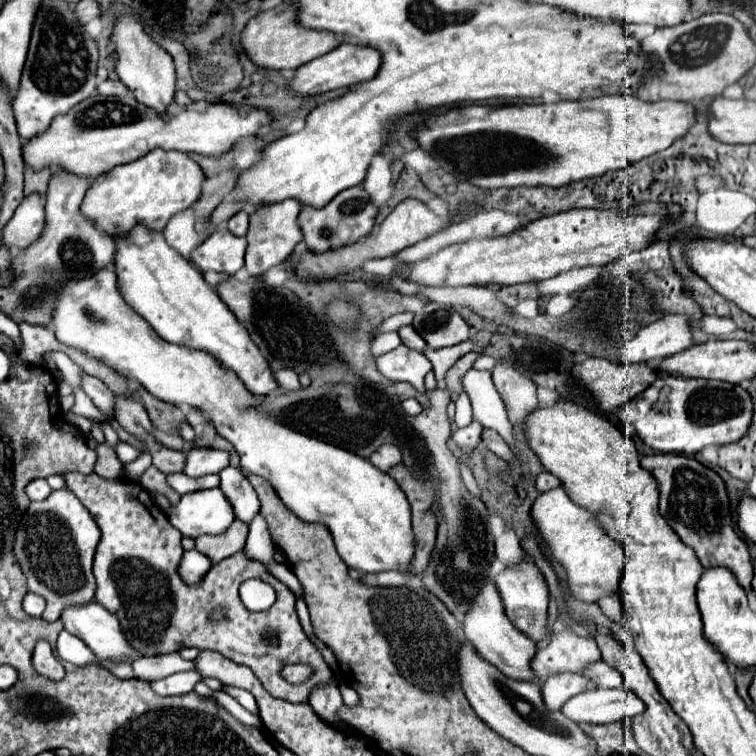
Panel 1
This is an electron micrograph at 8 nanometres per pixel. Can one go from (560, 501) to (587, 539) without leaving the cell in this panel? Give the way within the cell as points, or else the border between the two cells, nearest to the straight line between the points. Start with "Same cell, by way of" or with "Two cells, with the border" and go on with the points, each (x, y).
Same cell, by way of (571, 528)

